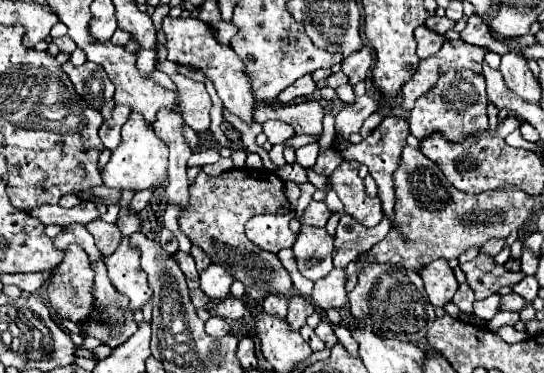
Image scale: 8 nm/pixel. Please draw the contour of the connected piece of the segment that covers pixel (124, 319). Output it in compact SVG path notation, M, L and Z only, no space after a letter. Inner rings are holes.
M98 261L92 267L96 271L94 297L98 299L100 311L94 315L94 319L90 319L90 323L86 323L86 327L82 327L82 331L96 339L102 339L110 347L118 347L138 330L138 324L134 315L130 315L128 299L112 287L104 261Z

